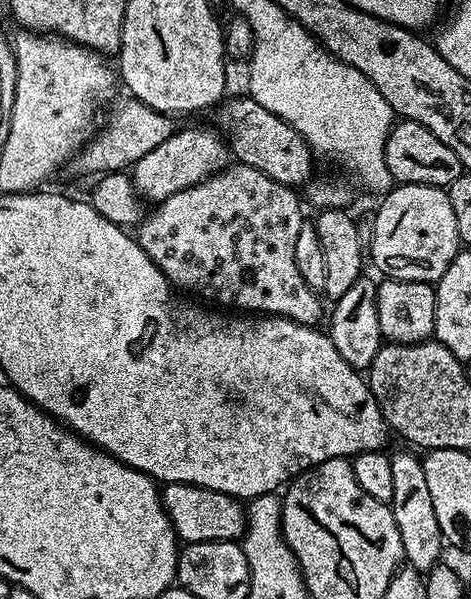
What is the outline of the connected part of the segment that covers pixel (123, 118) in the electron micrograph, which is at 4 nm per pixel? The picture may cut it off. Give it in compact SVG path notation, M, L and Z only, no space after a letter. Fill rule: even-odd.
M132 98L118 99L117 109L109 116L109 125L98 131L77 153L75 165L81 172L119 172L130 166L137 166L144 161L155 146L163 146L167 138L171 138L175 131L174 117L167 112L156 112L151 106L147 106L141 100ZM97 136L97 137L96 137ZM129 164L129 165L128 165Z

